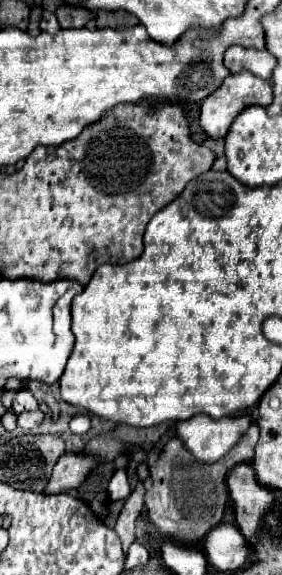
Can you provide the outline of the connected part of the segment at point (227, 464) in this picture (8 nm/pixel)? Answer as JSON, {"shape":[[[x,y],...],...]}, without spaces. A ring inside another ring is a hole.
{"shape":[[[253,420],[253,428],[241,436],[241,440],[229,450],[217,464],[197,464],[189,452],[185,452],[179,440],[171,440],[165,444],[161,456],[155,464],[151,464],[151,488],[145,492],[145,506],[149,512],[151,522],[169,538],[181,544],[193,544],[201,540],[211,528],[215,528],[221,518],[223,510],[227,508],[227,472],[241,464],[253,460],[253,448],[259,440],[259,428]]]}

